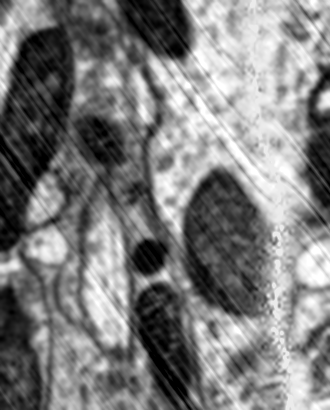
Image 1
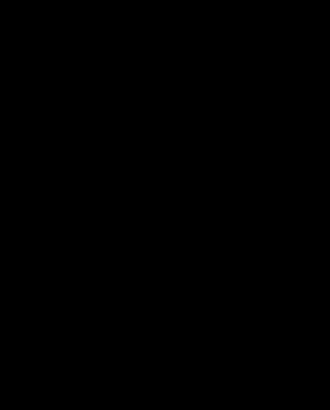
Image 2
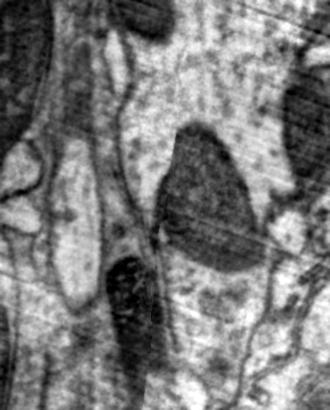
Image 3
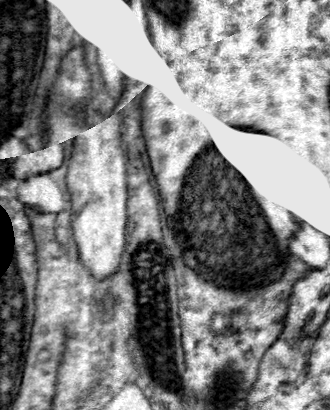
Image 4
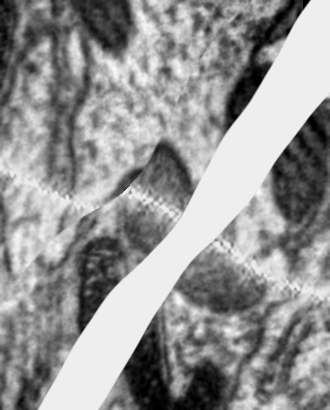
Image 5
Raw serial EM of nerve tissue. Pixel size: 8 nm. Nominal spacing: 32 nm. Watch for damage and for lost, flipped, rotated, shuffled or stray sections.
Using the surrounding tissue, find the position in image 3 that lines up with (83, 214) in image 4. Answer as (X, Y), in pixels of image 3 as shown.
(61, 235)

